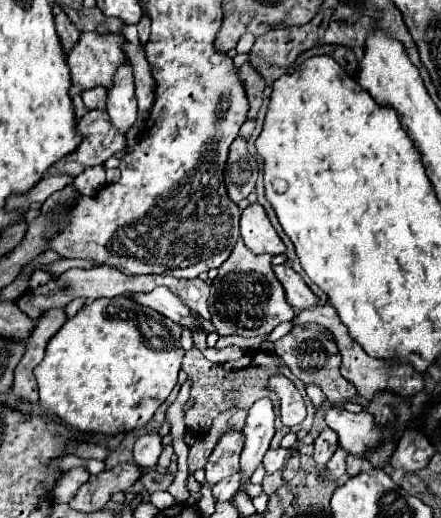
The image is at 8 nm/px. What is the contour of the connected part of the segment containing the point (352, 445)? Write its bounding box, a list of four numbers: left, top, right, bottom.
[325,407,375,459]

